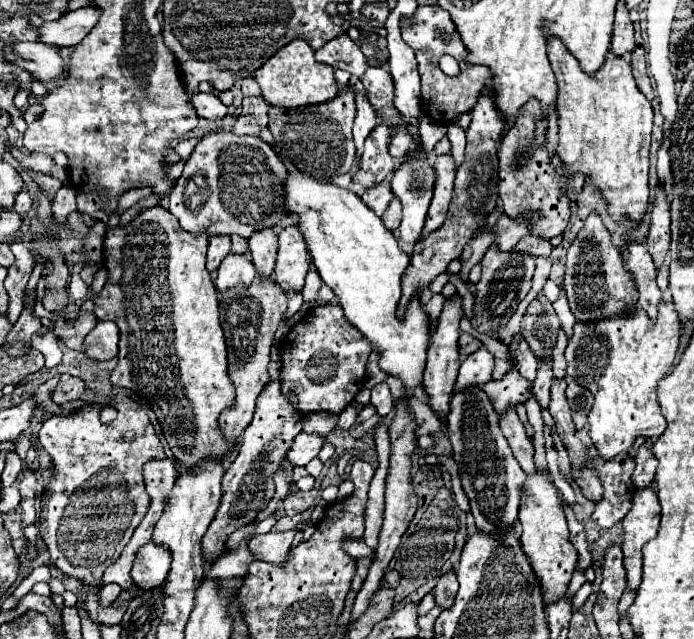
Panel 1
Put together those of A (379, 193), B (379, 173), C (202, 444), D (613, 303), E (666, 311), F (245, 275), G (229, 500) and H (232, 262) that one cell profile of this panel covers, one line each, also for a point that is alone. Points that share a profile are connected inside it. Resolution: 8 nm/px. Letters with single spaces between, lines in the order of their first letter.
A
B
C
D
E
F H
G

